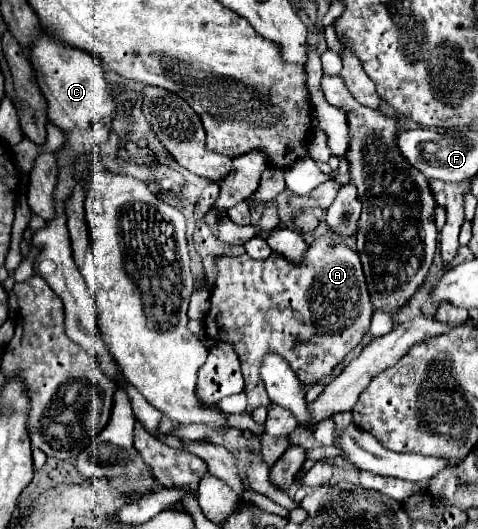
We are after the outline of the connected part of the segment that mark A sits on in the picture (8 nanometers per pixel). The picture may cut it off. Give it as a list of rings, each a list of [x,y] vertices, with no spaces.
[[[327,234],[315,238],[297,264],[283,254],[271,252],[267,260],[253,260],[249,254],[237,258],[221,256],[217,260],[217,268],[219,276],[215,288],[211,290],[211,310],[205,318],[205,332],[211,336],[211,340],[227,340],[235,346],[245,378],[249,414],[255,406],[269,404],[269,396],[257,372],[265,350],[275,350],[281,354],[303,384],[313,384],[329,376],[331,370],[361,342],[369,330],[373,306],[369,300],[359,254],[345,242],[337,242]]]

